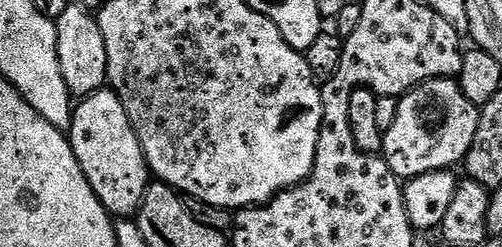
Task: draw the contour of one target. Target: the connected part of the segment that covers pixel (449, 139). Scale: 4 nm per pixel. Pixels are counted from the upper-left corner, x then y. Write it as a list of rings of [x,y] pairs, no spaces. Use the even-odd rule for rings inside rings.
[[[435,78],[420,86],[426,88],[426,92],[438,92],[436,98],[446,108],[446,120],[440,130],[430,134],[416,114],[418,108],[412,108],[412,104],[406,108],[406,99],[399,99],[394,124],[390,124],[390,128],[384,132],[382,157],[390,172],[394,172],[394,176],[401,180],[422,176],[426,172],[459,167],[470,152],[470,144],[474,144],[474,132],[478,132],[479,109],[473,102],[466,100],[456,78]]]

